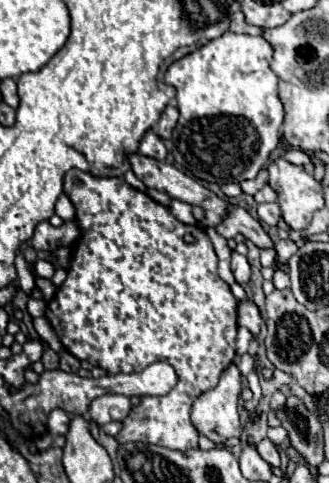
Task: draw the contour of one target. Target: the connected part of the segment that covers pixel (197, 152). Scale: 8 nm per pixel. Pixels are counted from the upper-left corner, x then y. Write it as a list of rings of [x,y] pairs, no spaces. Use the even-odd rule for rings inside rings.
[[[226,31],[168,67],[164,83],[176,87],[180,111],[180,119],[172,133],[172,155],[176,165],[188,169],[198,179],[218,185],[240,183],[256,177],[268,161],[268,155],[280,143],[280,127],[284,119],[284,107],[278,97],[278,77],[270,69],[270,59],[272,45],[268,45],[264,37]]]

